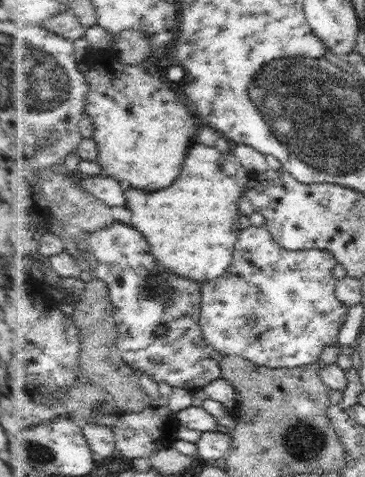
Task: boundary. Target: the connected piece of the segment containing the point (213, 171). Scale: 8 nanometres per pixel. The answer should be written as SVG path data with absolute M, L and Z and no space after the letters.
M196 142L180 180L173 184L173 188L155 194L139 188L127 188L127 207L133 212L132 224L149 240L153 256L167 268L203 284L221 278L232 267L236 255L236 246L243 231L239 200L246 197L252 178L253 174L244 168L243 162L235 153L223 154L215 146Z

